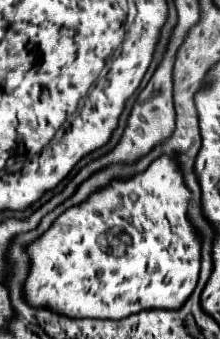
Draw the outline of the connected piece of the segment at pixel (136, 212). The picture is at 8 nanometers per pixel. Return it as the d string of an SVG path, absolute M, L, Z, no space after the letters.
M168 157L156 159L144 173L135 175L134 179L130 179L130 181L114 181L110 187L94 193L86 203L76 205L76 207L68 209L66 213L62 213L56 219L56 223L40 239L36 239L32 245L28 245L28 255L30 255L32 267L30 267L30 275L26 279L26 285L24 285L26 299L32 305L42 305L42 307L54 309L58 313L66 313L70 317L92 317L92 319L124 319L124 317L138 313L142 309L178 309L178 307L182 307L184 301L194 291L194 285L196 285L198 273L200 273L198 237L194 237L194 229L186 219L188 201L190 201L190 191L184 187L182 173L180 173L178 165Z

